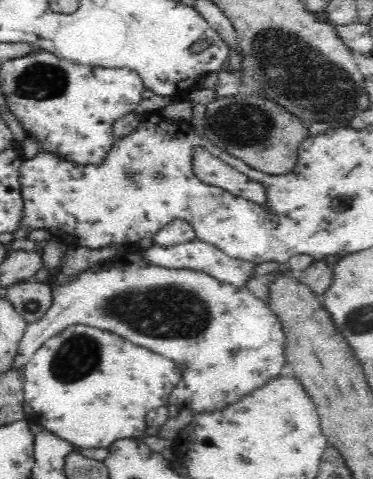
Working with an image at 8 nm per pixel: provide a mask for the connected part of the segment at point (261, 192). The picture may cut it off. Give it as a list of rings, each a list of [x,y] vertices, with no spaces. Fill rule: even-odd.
[[[201,145],[192,149],[193,171],[206,184],[220,187],[269,210],[268,192],[262,184],[233,169]]]

